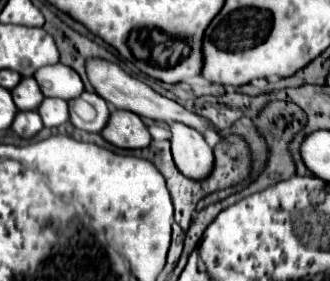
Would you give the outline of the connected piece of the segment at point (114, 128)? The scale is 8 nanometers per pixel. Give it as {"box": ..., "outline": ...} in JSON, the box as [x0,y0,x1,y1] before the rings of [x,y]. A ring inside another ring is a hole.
{"box":[102,110,150,148],"outline":[[[114,110],[110,122],[102,130],[104,140],[118,148],[146,148],[150,144],[150,132],[138,114],[128,110]]]}

